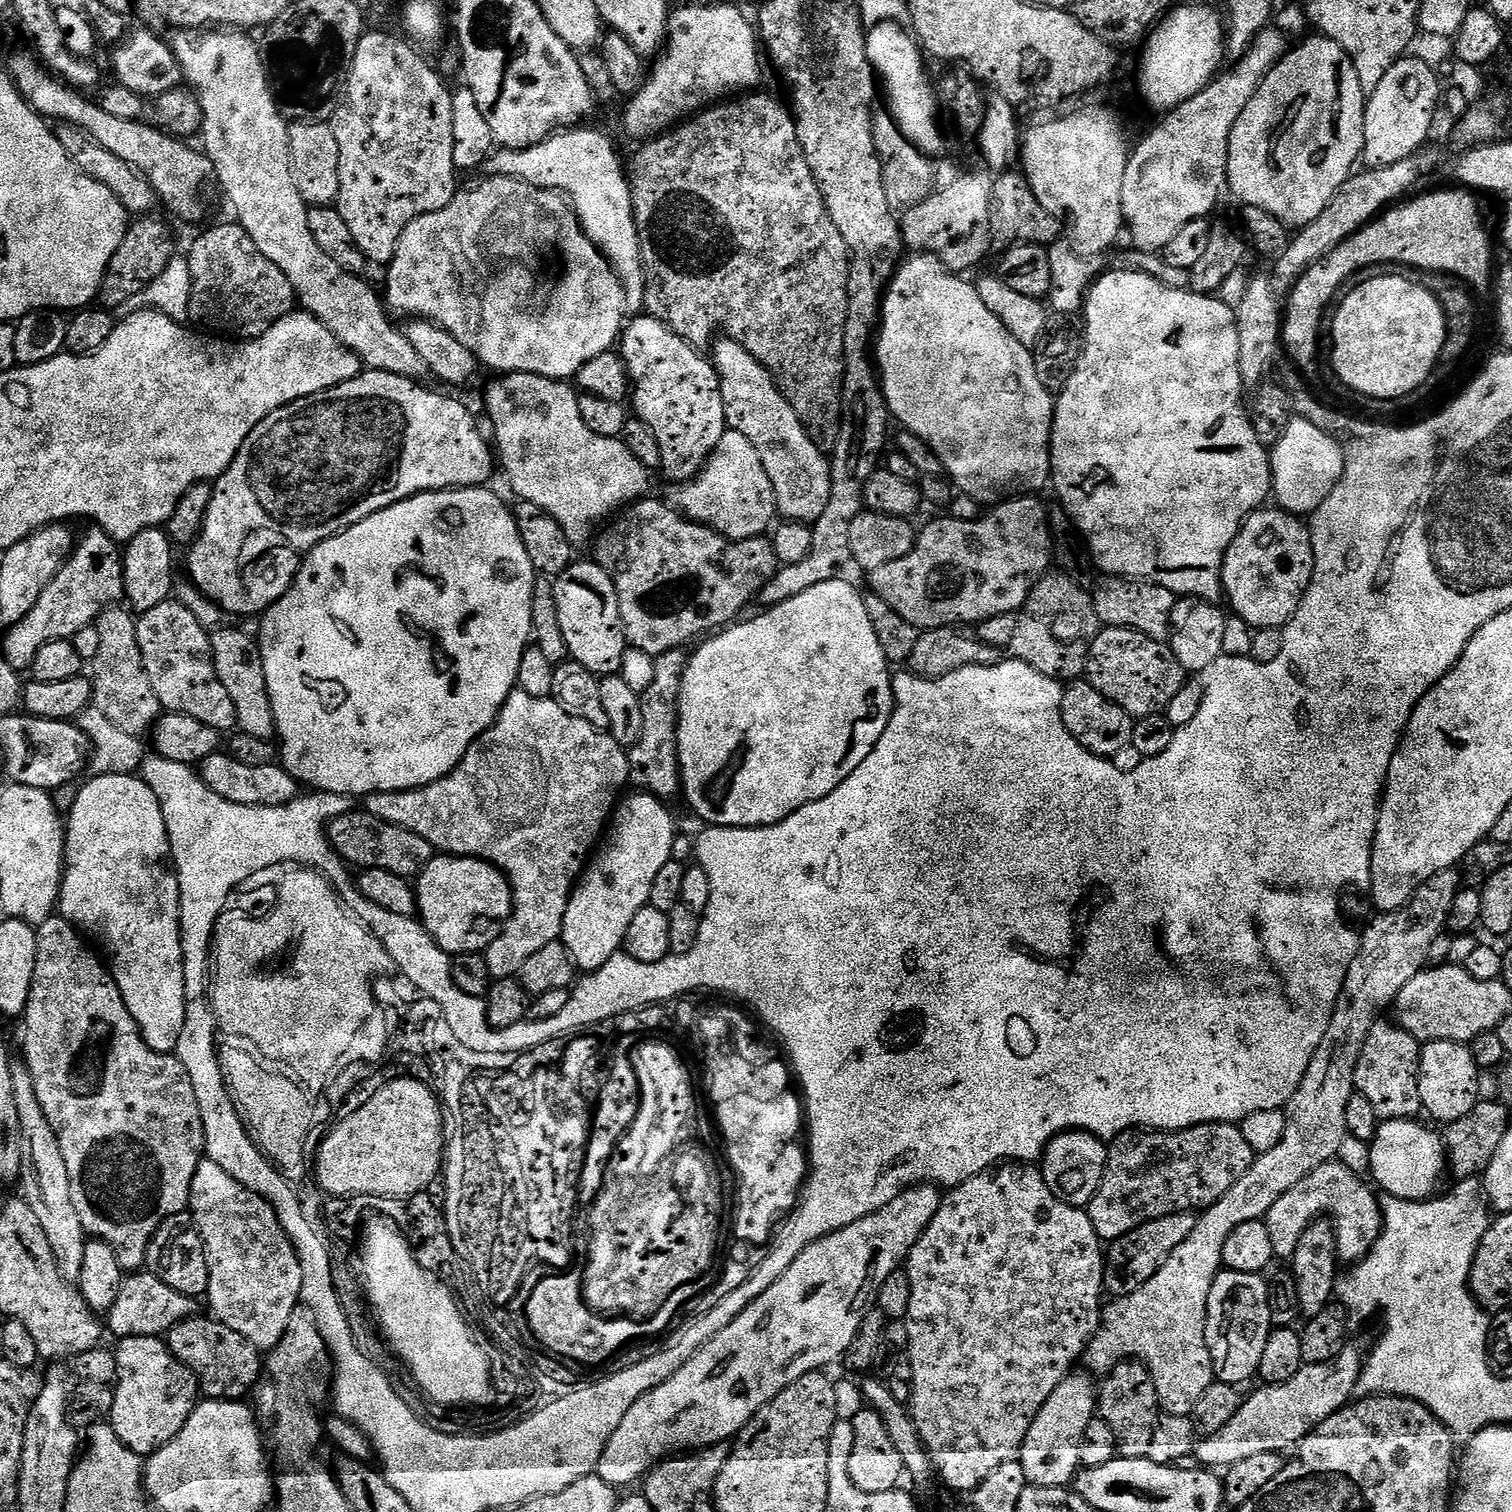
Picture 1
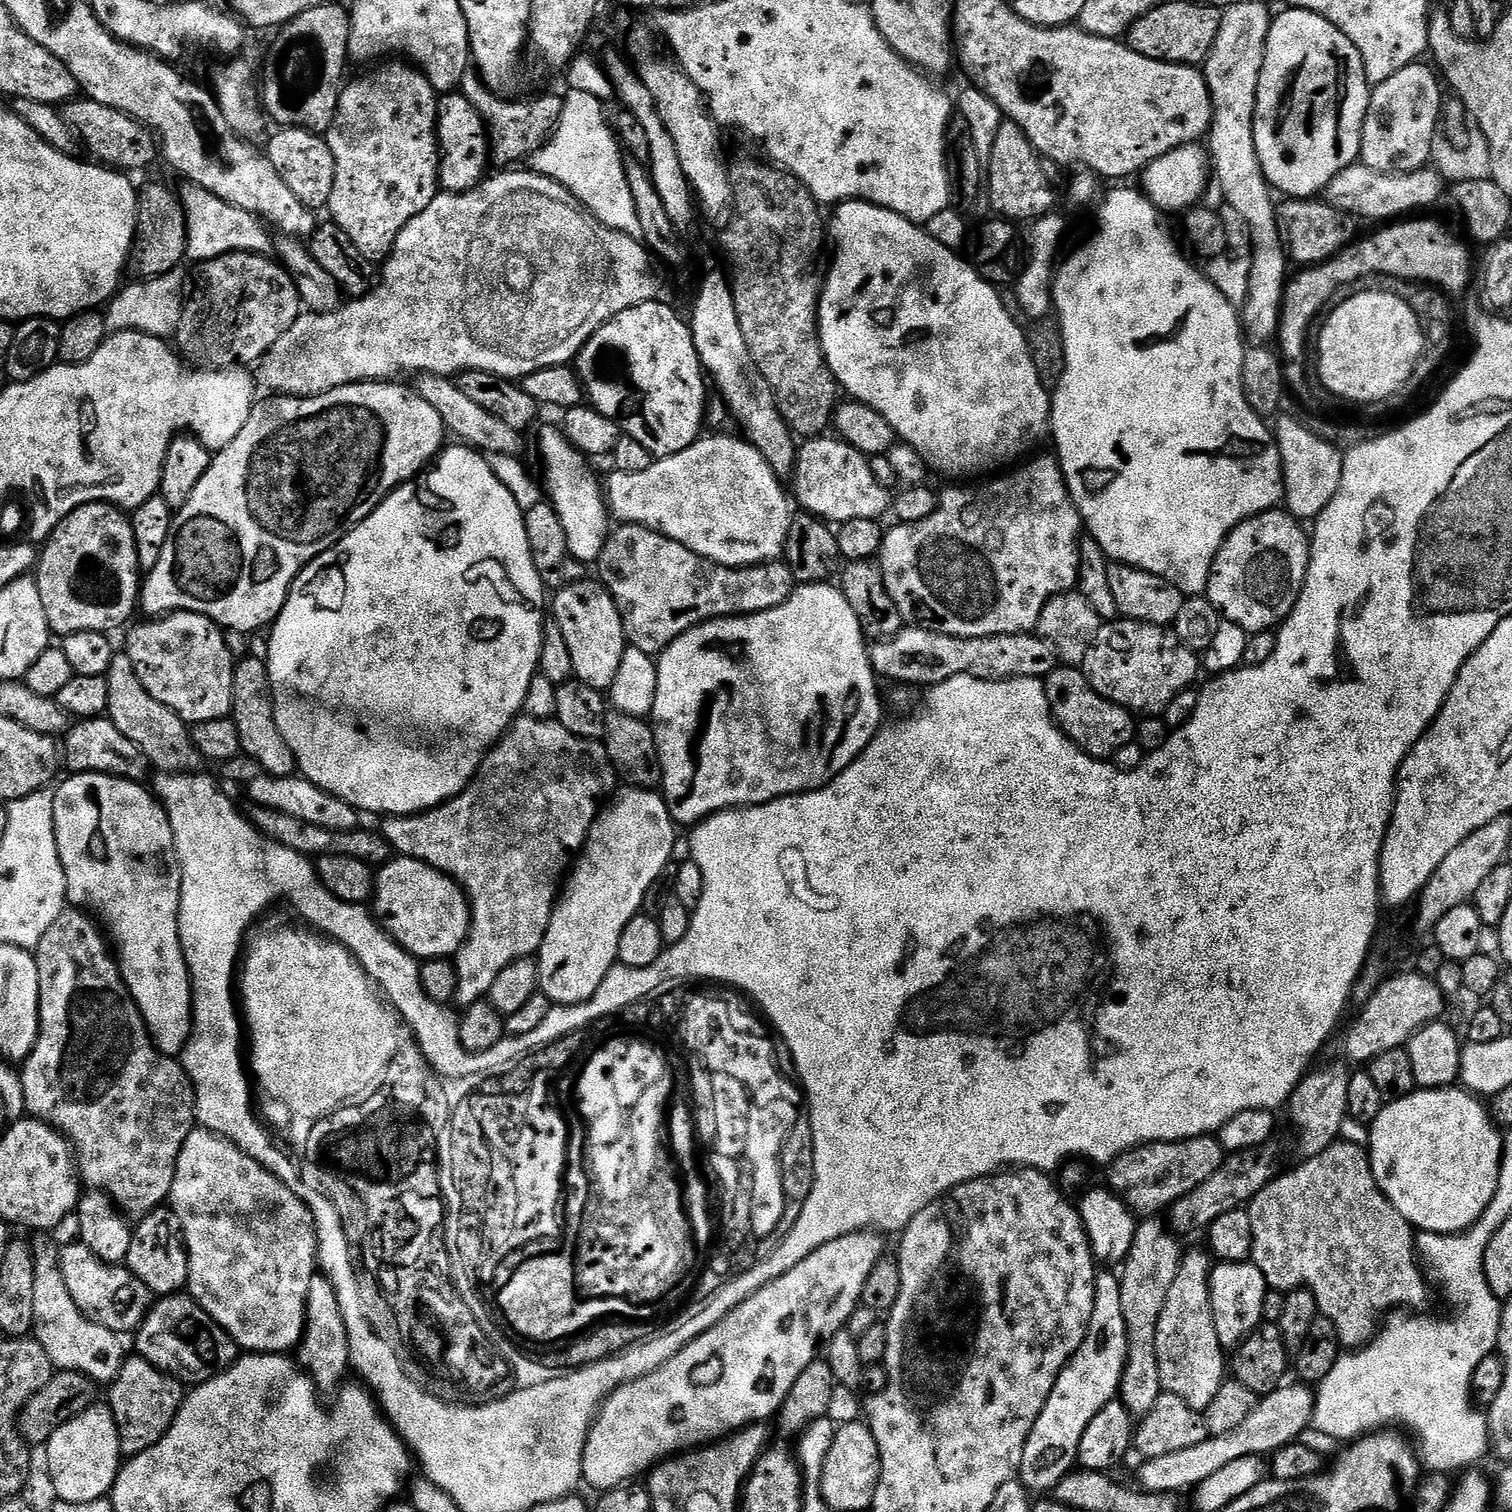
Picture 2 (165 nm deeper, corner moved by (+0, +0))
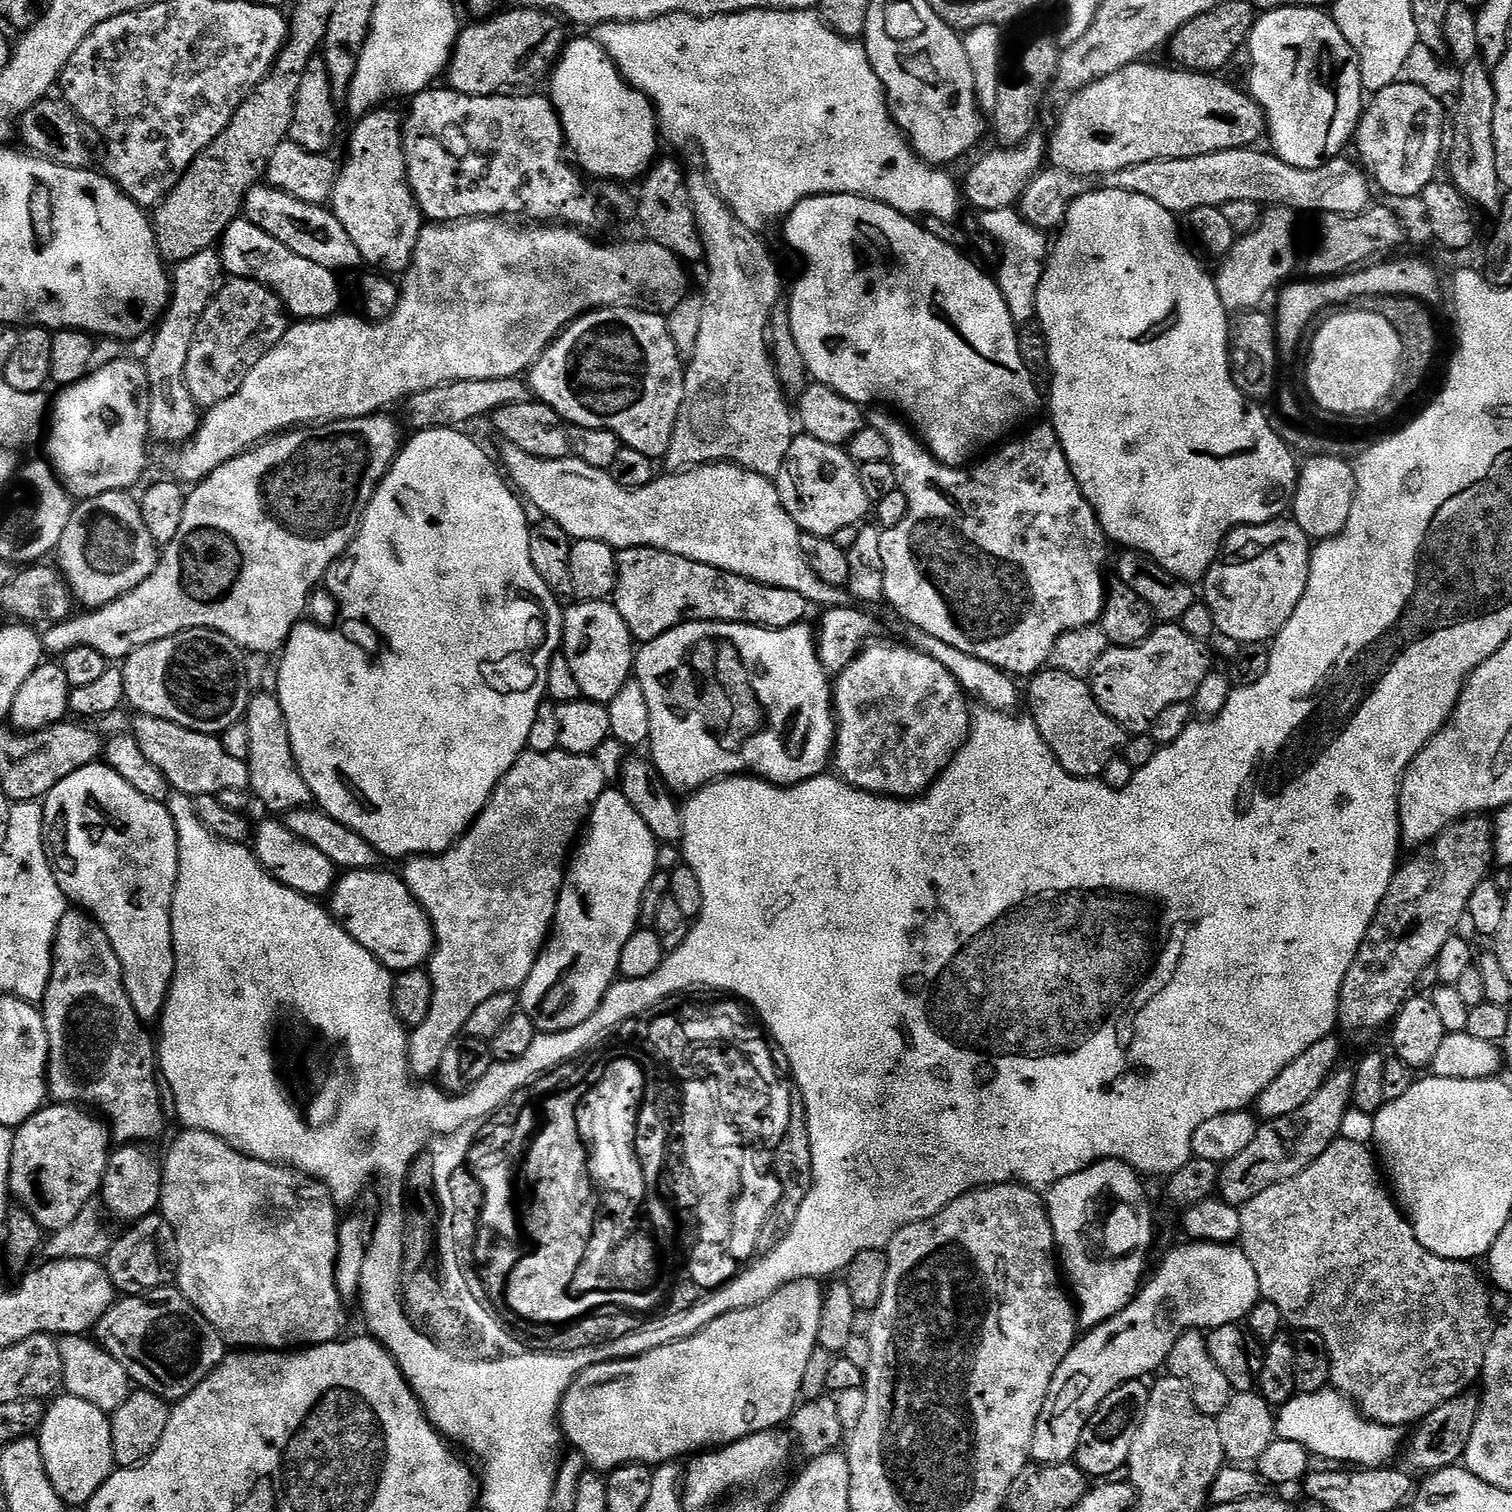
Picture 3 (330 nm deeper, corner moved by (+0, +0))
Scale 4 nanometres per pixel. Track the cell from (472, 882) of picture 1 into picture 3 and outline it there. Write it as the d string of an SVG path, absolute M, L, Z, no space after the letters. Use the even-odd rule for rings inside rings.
M379 867L345 871L330 893L332 919L342 925L358 946L370 950L389 972L408 972L421 967L432 955L436 936L430 918L410 894L403 879L397 873L395 876L392 872L380 871Z

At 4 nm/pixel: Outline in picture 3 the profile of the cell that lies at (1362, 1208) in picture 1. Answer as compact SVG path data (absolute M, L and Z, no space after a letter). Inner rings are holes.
M1337 1138L1317 1160L1310 1162L1310 1166L1302 1170L1302 1174L1286 1182L1278 1182L1278 1186L1270 1186L1270 1190L1258 1194L1258 1198L1243 1205L1240 1208L1242 1230L1238 1244L1243 1248L1246 1258L1250 1258L1250 1266L1254 1266L1254 1274L1258 1274L1261 1297L1274 1302L1274 1306L1278 1306L1285 1321L1289 1325L1293 1324L1296 1330L1317 1332L1322 1334L1322 1338L1326 1338L1326 1350L1330 1350L1331 1387L1351 1400L1370 1420L1377 1420L1379 1424L1412 1426L1429 1416L1438 1406L1450 1402L1455 1396L1465 1395L1471 1389L1468 1387L1475 1380L1477 1383L1481 1379L1486 1362L1486 1350L1490 1346L1494 1331L1490 1288L1485 1277L1481 1273L1480 1277L1472 1269L1475 1267L1469 1261L1447 1260L1426 1250L1426 1246L1418 1242L1408 1217L1398 1207L1393 1193L1389 1191L1382 1179L1377 1157L1371 1151L1368 1153L1358 1141L1344 1139Z

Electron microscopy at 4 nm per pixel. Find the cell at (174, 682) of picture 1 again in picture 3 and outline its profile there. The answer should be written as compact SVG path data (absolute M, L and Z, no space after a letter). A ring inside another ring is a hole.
M191 628L134 650L123 661L124 694L141 716L166 718L207 736L241 723L248 711L245 653L212 628Z

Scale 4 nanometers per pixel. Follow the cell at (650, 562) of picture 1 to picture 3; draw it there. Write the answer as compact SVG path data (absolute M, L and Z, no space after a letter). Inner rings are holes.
M621 548L616 552L616 560L614 603L618 614L622 614L622 622L626 622L633 641L641 645L648 644L679 624L691 624L693 620L715 620L722 624L756 624L759 628L789 628L809 619L809 602L795 590L782 590L778 586L760 584L757 580L733 572L723 572L714 566L694 562L678 554L670 554L657 548Z

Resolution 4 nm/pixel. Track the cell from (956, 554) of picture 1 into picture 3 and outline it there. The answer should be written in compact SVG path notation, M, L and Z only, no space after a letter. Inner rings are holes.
M884 410L873 412L876 413L870 416L870 426L874 430L878 430L878 434L882 434L882 438L886 438L888 460L894 466L894 474L900 483L899 489L904 492L908 503L906 516L902 522L893 528L885 528L880 533L882 570L886 574L886 586L884 587L886 604L889 604L904 619L905 625L918 626L922 630L926 630L926 634L934 634L934 638L942 638L942 642L946 642L974 658L982 658L982 662L990 662L994 667L1002 669L1003 672L1007 672L1013 677L1031 678L1035 676L1048 664L1050 654L1054 650L1058 638L1062 638L1062 634L1073 632L1079 628L1093 627L1099 621L1100 615L1104 612L1106 599L1104 559L1108 556L1110 544L1098 522L1096 512L1082 494L1082 490L1070 470L1068 459L1062 450L1055 428L1051 423L1044 422L1037 428L1030 429L1021 440L1016 440L1013 444L1005 443L1003 447L996 450L1001 450L1001 452L993 451L991 453L993 456L989 460L982 461L981 464L973 463L971 466L949 468L948 465L940 463L928 451L907 423L901 422L895 415L887 416L884 413L887 411Z

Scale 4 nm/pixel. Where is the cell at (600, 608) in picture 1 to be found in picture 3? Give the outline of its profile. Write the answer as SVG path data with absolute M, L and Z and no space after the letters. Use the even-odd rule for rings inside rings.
M607 599L582 600L564 612L562 655L578 682L581 697L608 705L634 672L634 641L615 603Z

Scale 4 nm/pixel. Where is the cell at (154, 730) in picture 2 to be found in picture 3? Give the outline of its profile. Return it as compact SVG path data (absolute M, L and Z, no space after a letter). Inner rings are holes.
M137 715L132 721L131 735L135 736L142 754L166 774L169 789L189 798L219 796L222 790L248 788L248 765L238 758L230 758L222 746L220 736L207 736L189 728L166 722L166 718Z

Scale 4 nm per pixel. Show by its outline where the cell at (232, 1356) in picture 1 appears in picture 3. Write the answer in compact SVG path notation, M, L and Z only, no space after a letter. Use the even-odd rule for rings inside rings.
M179 1287L155 1288L140 1296L124 1296L117 1299L94 1329L95 1339L101 1348L117 1360L126 1370L129 1381L137 1389L153 1392L169 1402L185 1400L201 1382L226 1359L226 1341L204 1315L181 1294Z

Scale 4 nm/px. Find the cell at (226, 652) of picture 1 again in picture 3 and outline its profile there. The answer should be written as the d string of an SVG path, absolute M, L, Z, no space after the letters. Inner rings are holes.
M260 690L248 701L246 723L250 730L250 754L248 765L248 788L269 808L269 813L283 814L295 808L306 808L313 803L310 786L298 770L294 750L290 746L290 730L286 726L279 696L271 691Z

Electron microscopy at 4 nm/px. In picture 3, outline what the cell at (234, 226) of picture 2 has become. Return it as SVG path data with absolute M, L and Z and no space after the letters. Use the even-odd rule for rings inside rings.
M237 218L225 230L218 241L218 251L229 277L241 276L265 284L284 303L289 317L297 321L327 320L341 311L337 273L326 266L318 266L318 262L301 258L294 254L294 250L286 250L278 238L270 238L266 230L258 230L258 226L254 226L247 218Z

